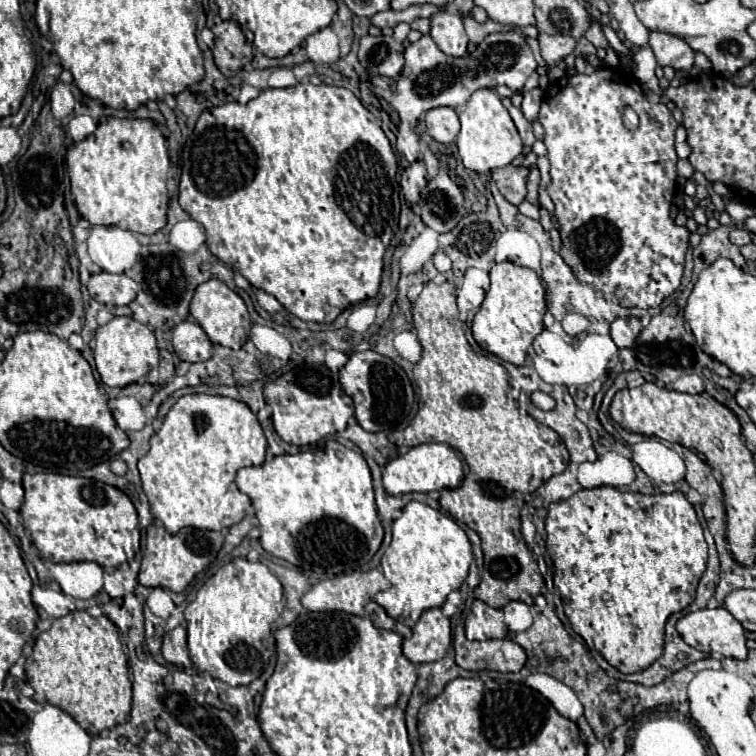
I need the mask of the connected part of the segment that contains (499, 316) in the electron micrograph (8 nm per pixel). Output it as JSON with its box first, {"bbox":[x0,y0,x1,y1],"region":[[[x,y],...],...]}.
{"bbox":[472,263,546,365],"region":[[[496,263],[490,269],[490,289],[472,321],[472,335],[478,345],[502,361],[524,365],[526,351],[534,337],[544,329],[546,291],[536,271],[516,263]]]}

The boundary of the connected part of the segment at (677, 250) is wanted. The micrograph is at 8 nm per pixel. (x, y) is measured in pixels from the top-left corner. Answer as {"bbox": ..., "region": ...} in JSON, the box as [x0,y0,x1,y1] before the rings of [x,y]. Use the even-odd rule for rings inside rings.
{"bbox":[538,67,690,309],"region":[[[618,67],[616,71],[610,71],[610,77],[604,79],[600,75],[600,71],[592,73],[592,75],[584,75],[584,73],[578,73],[578,75],[572,75],[568,77],[568,83],[562,87],[562,79],[554,81],[550,85],[550,89],[546,91],[546,97],[544,97],[544,103],[540,107],[540,117],[538,121],[542,123],[544,127],[544,145],[548,149],[548,161],[550,161],[550,185],[546,187],[548,195],[552,197],[554,201],[554,217],[560,225],[560,237],[562,237],[562,249],[560,249],[560,255],[562,259],[566,261],[566,265],[574,271],[574,275],[586,283],[586,285],[592,285],[592,289],[600,291],[604,297],[610,297],[610,295],[616,295],[616,299],[620,301],[620,305],[624,307],[642,307],[642,309],[650,309],[650,307],[658,307],[668,295],[672,295],[678,287],[680,287],[680,279],[682,279],[682,273],[684,273],[684,255],[690,247],[688,243],[688,235],[690,231],[686,227],[680,227],[676,225],[676,221],[670,217],[670,187],[672,187],[672,199],[674,199],[676,189],[676,163],[678,163],[678,157],[676,157],[676,149],[674,149],[674,131],[676,131],[676,119],[672,117],[672,113],[668,111],[668,107],[664,103],[650,103],[644,95],[644,91],[640,89],[640,83],[638,79],[634,77],[632,71],[628,71],[626,67]],[[624,107],[630,107],[638,113],[640,117],[640,125],[638,129],[634,131],[628,131],[622,123],[622,113],[624,113]]]}

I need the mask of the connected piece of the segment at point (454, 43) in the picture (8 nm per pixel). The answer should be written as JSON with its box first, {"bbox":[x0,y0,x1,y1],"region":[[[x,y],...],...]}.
{"bbox":[430,11,468,57],"region":[[[440,11],[430,19],[430,35],[434,43],[444,51],[446,55],[462,57],[466,55],[468,47],[468,37],[462,25],[462,19],[454,13]]]}

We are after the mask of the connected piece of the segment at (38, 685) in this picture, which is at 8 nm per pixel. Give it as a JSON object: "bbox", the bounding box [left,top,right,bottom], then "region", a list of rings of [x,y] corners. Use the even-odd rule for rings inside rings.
{"bbox":[26,611,132,735],"region":[[[72,611],[60,619],[54,619],[52,627],[38,635],[34,643],[34,653],[26,659],[28,685],[34,689],[34,701],[54,703],[62,707],[68,715],[74,715],[86,731],[98,735],[104,729],[118,727],[130,719],[132,709],[132,677],[128,669],[128,659],[118,639],[116,625],[106,617],[90,617],[88,611]]]}

